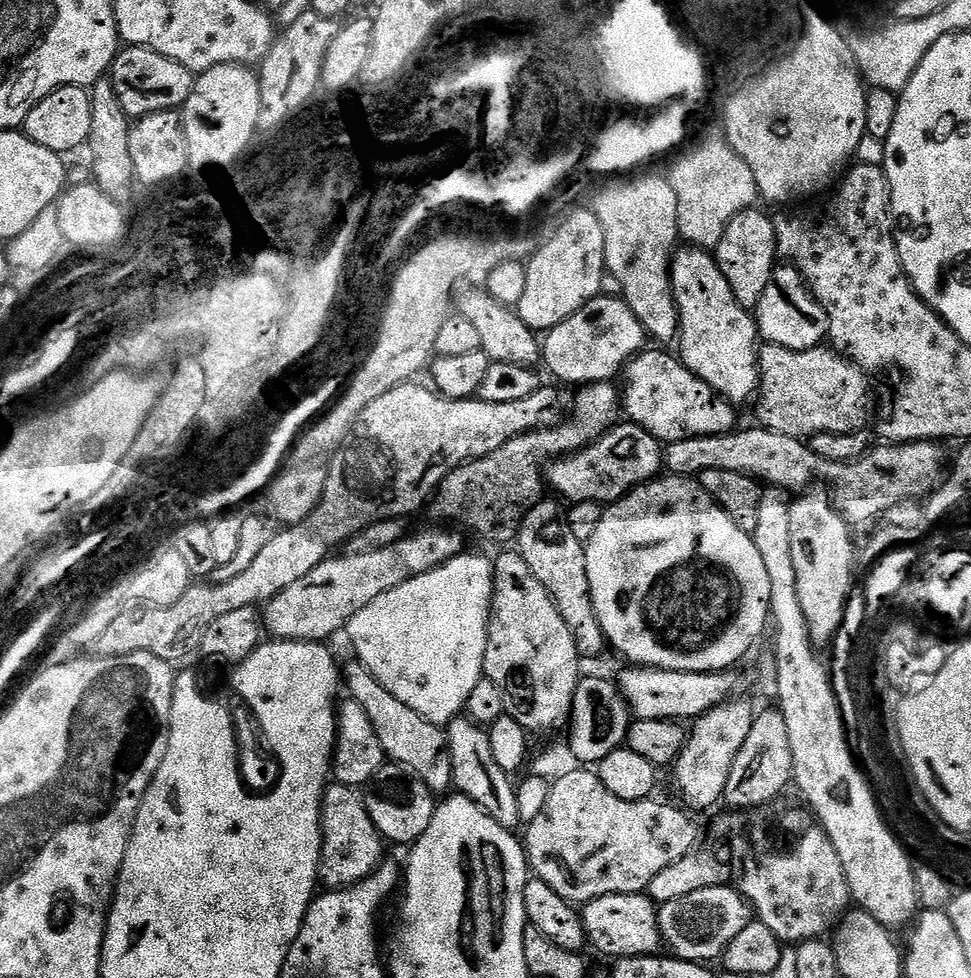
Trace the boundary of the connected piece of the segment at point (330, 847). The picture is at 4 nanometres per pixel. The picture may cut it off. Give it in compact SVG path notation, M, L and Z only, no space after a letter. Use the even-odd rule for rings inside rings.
M335 782L329 783L320 803L320 831L324 845L320 848L318 880L325 889L351 888L353 884L362 882L376 871L385 859L386 841L374 826L364 805L363 795L355 788Z

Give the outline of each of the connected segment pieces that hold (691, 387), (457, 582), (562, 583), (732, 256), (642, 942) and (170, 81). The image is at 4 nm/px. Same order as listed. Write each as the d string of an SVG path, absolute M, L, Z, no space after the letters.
M645 350L628 361L622 373L622 408L627 419L646 429L664 446L686 438L733 431L737 427L737 409L694 375L683 359L673 356L668 352Z
M471 550L455 556L441 568L430 570L421 576L386 590L370 606L362 606L354 618L350 618L346 637L352 643L355 659L378 678L398 702L410 706L410 710L422 714L426 722L446 726L467 709L470 693L480 680L485 679L484 659L488 645L488 619L492 616L493 561L475 556Z
M541 499L529 512L525 512L518 533L518 551L526 566L530 566L534 578L546 586L562 614L562 622L570 626L570 634L574 634L581 657L596 656L606 648L606 641L592 605L590 578L586 574L586 545L574 538L565 509L560 509L561 505L555 499L548 499Z
M753 206L739 212L730 222L730 226L726 226L722 242L718 242L714 250L716 264L722 270L722 278L730 282L734 298L738 298L740 305L749 310L755 310L758 302L762 302L762 293L766 291L766 286L770 286L772 271L778 266L773 217L759 212L758 209L759 207Z
M631 892L594 898L583 905L580 917L584 923L584 933L588 935L588 944L604 956L654 956L661 951L658 908L647 894Z
M121 47L110 69L110 79L122 110L130 118L139 118L183 109L186 98L190 98L192 87L196 85L196 76L182 62L174 62L149 48Z

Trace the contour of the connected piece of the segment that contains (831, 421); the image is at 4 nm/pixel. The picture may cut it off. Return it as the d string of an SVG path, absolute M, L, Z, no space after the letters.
M761 343L760 387L756 404L756 416L763 427L790 438L807 441L822 432L830 434L850 434L862 432L869 427L876 400L872 397L873 377L860 368L853 360L840 355L831 346L821 346L810 350L786 350L786 346Z

